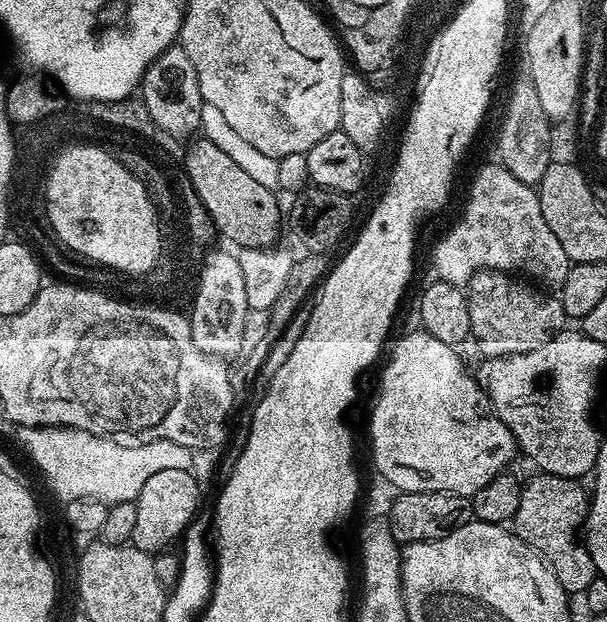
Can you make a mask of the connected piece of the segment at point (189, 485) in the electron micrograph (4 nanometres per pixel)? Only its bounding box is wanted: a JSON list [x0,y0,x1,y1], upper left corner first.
[131,469,203,553]

